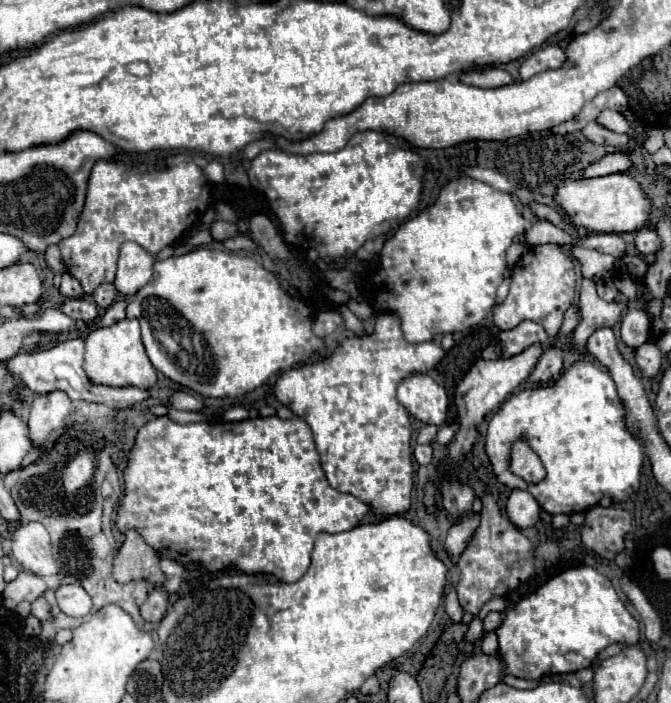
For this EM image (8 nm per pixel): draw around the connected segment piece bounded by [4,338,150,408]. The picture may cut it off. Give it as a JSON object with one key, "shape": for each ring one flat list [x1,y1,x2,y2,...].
{"shape":[[70,338,60,344,56,344,50,350,44,352,32,352,32,354,16,354,4,362,6,372,14,376,18,382,28,386,32,392,38,394,48,394,54,390,64,390,72,400,88,400,88,402,102,402,110,408,130,408,136,402,142,402,150,398,148,390,142,388,108,388,100,384,92,384,84,372,84,340,80,338]]}

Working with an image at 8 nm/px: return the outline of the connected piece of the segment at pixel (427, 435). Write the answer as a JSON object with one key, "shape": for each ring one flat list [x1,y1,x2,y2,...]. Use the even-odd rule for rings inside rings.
{"shape":[[425,425,417,436,417,443,428,444,431,443,439,430,439,426]]}

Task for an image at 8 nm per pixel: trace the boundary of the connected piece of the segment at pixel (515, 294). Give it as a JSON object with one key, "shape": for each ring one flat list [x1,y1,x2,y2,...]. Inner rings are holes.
{"shape":[[556,244,530,248,512,270,512,284,506,300,494,308,494,324,500,330,510,330,522,320,534,320,544,326,548,336,556,336,564,320,564,312,574,300,574,262,560,252]]}

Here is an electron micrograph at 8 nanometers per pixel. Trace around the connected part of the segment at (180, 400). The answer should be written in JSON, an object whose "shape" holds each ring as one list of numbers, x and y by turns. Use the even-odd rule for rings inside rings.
{"shape":[[176,392,176,394,172,394,172,396,170,396,170,402,172,402,172,406,174,406,174,408,178,408,178,410,190,410,190,412,200,412,200,410,204,408,202,400,194,398,194,396,186,394,186,392]]}

